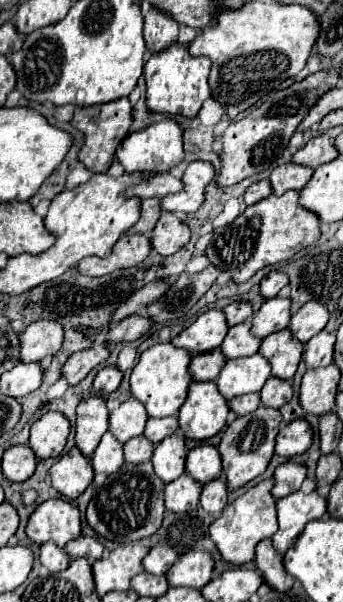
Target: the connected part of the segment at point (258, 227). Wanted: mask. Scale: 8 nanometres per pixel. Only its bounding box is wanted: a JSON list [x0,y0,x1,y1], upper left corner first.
[204,190,320,282]

